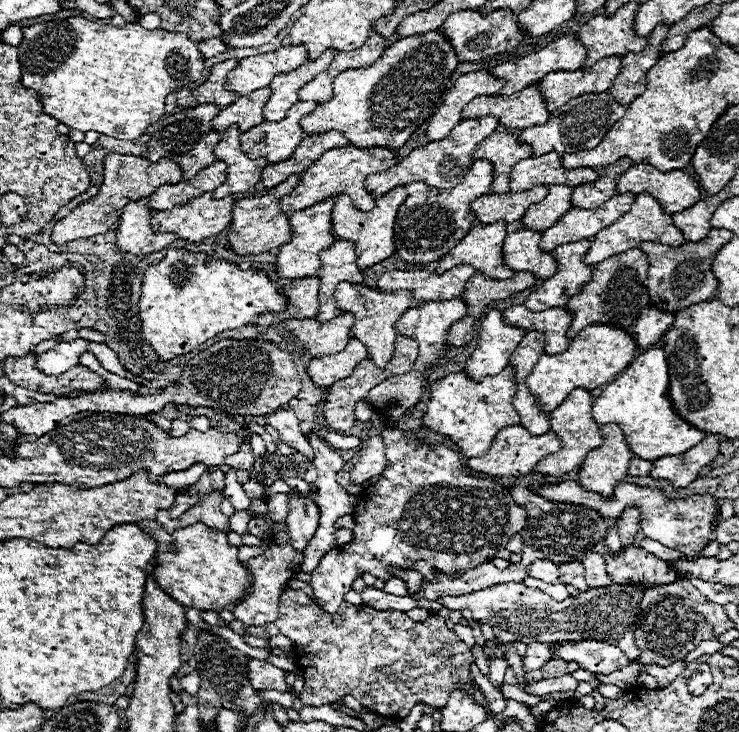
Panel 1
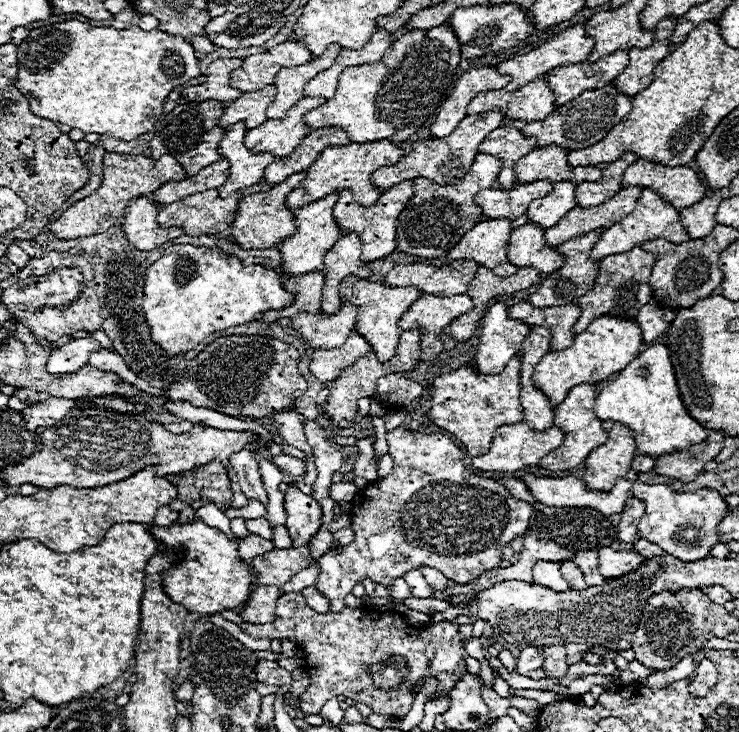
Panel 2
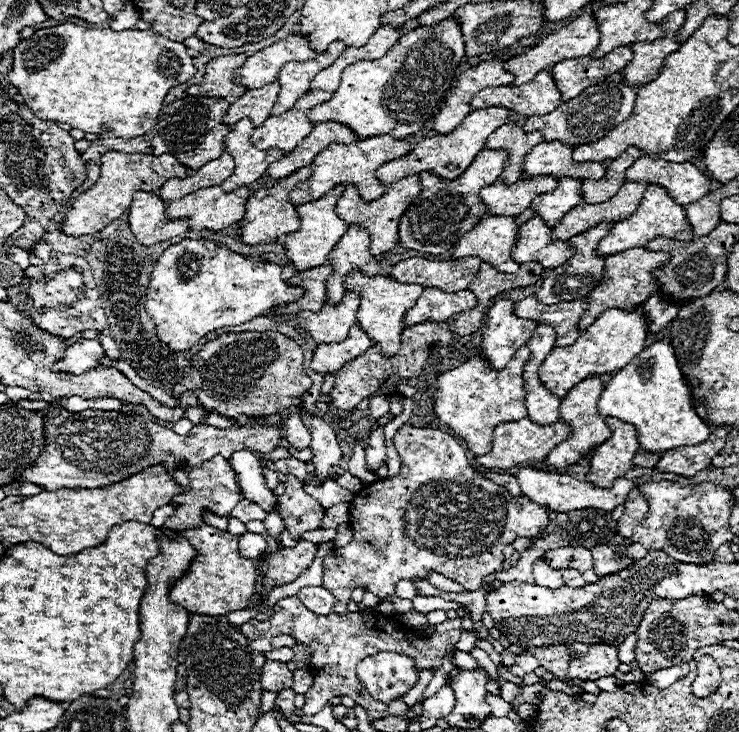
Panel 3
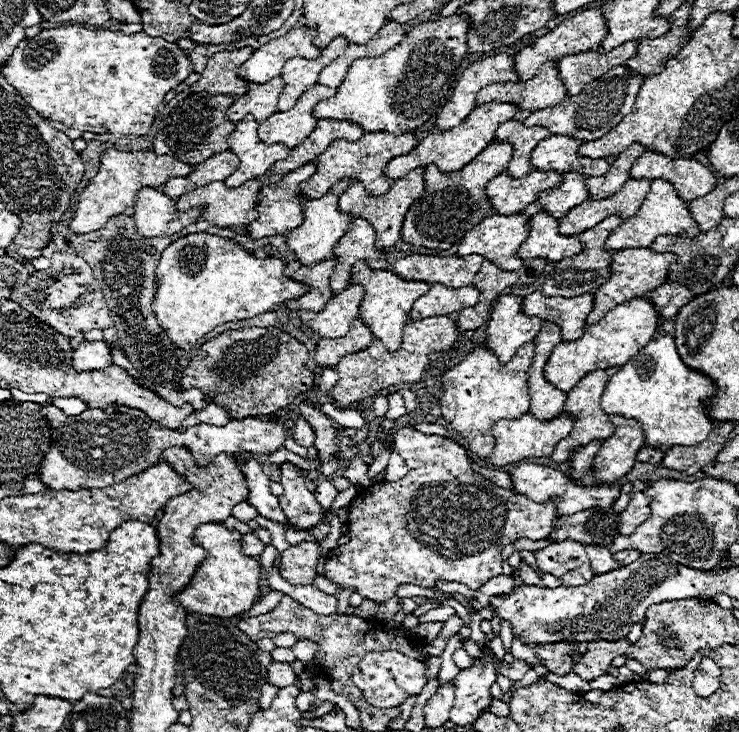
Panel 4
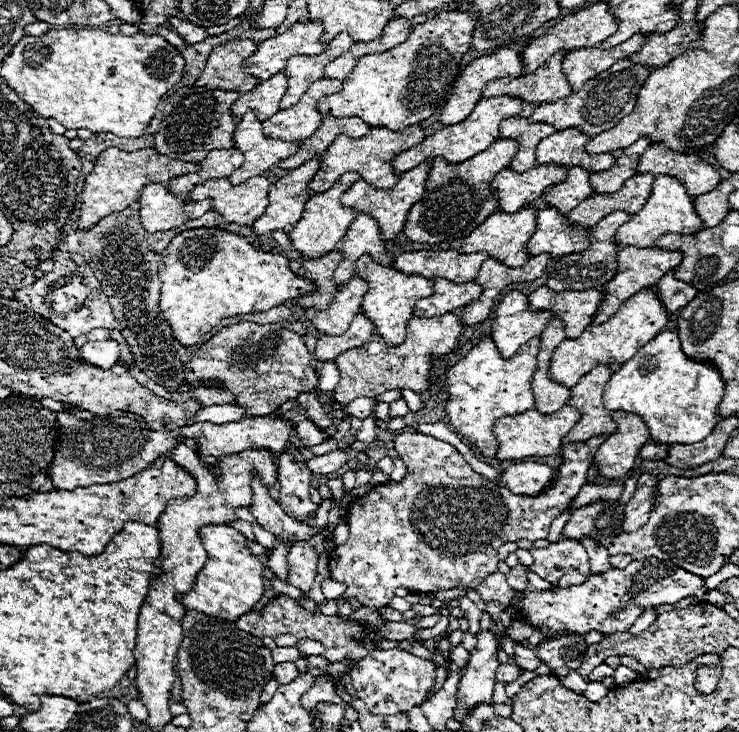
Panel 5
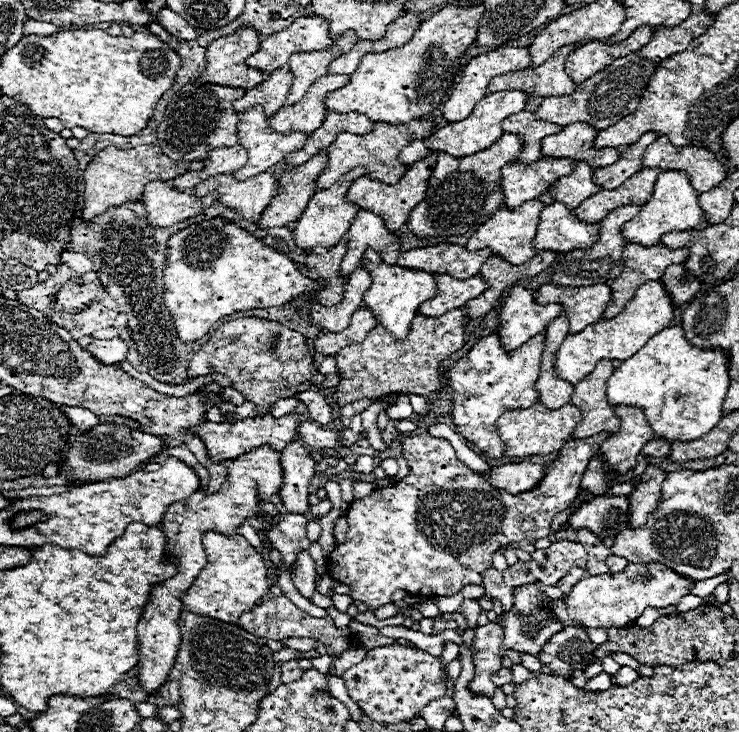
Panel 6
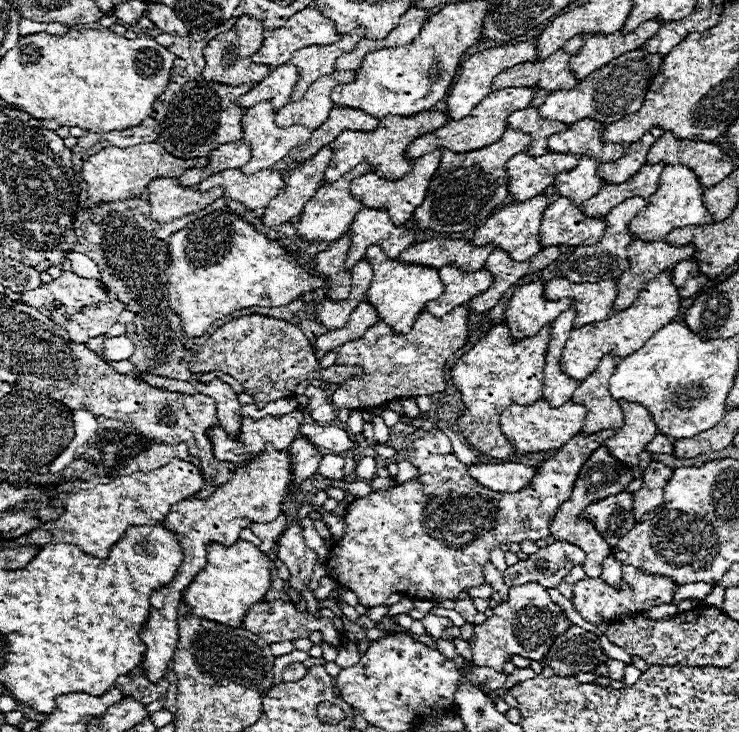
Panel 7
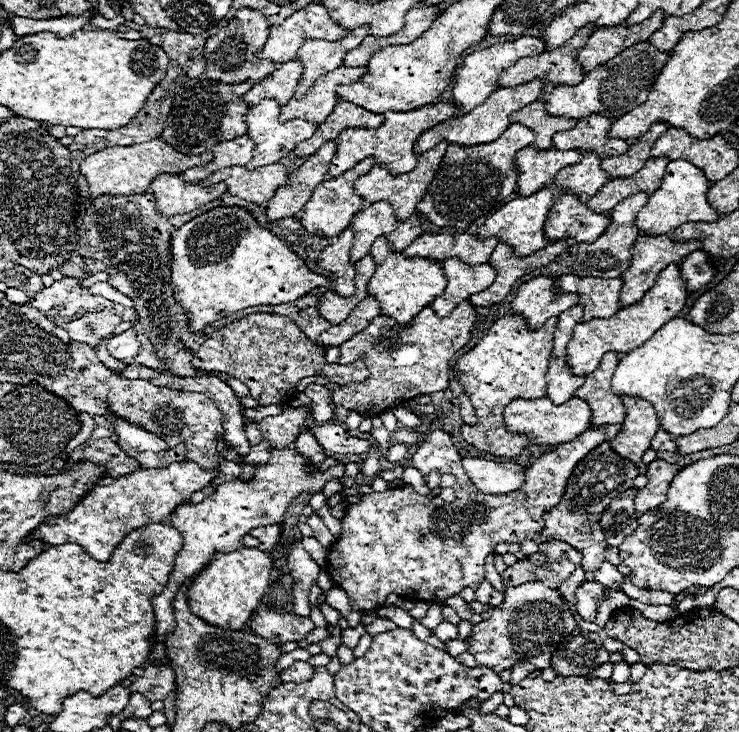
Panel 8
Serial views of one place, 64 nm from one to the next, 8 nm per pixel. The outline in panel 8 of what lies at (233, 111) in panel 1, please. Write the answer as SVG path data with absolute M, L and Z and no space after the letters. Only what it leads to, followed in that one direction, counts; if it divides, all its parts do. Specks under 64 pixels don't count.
M296 60L284 62L284 66L278 66L270 76L254 84L252 90L244 94L244 102L252 106L264 98L274 98L280 106L288 104L288 100L294 96L294 88L302 72L304 72L304 66L300 66L300 62Z

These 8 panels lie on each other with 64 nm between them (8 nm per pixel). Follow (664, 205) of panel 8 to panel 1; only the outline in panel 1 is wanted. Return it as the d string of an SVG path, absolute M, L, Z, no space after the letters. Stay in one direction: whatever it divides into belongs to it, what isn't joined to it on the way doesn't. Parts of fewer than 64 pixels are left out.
M644 192L640 196L636 196L636 200L632 202L632 208L624 216L620 216L614 224L600 230L600 234L596 234L596 238L592 238L592 246L584 254L584 262L586 264L602 262L602 260L606 260L610 256L616 256L620 252L636 248L636 244L640 244L640 242L660 242L660 244L668 244L672 248L678 248L678 246L682 246L686 242L682 232L672 224L672 216L664 214L660 204L652 196L648 196Z

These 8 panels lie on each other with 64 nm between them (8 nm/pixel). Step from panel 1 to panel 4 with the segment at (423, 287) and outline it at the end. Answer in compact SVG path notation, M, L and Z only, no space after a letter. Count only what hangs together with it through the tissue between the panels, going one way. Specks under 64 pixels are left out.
M412 254L400 258L392 272L398 274L402 280L412 282L426 282L426 284L442 284L448 288L462 288L472 284L480 264L484 262L482 256L422 256Z

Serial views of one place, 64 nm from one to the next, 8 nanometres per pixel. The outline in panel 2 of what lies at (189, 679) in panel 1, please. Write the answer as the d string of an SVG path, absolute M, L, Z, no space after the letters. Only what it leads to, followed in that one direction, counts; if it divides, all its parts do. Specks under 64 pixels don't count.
M190 680L182 682L182 684L178 686L178 690L174 692L174 696L176 696L178 702L190 702L190 700L192 700L192 694L194 694L194 684L192 684Z

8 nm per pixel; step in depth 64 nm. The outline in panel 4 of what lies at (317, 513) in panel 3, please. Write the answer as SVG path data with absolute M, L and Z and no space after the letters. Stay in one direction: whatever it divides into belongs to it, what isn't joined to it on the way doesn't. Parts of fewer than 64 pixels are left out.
M284 462L280 468L282 468L280 484L284 486L284 494L280 496L280 508L282 508L282 512L286 514L286 520L288 520L290 528L292 528L292 530L306 530L306 528L318 526L318 522L322 520L322 508L320 508L320 504L316 502L314 494L306 488L302 474L298 472L296 466L292 466L292 464L288 464L288 462Z

